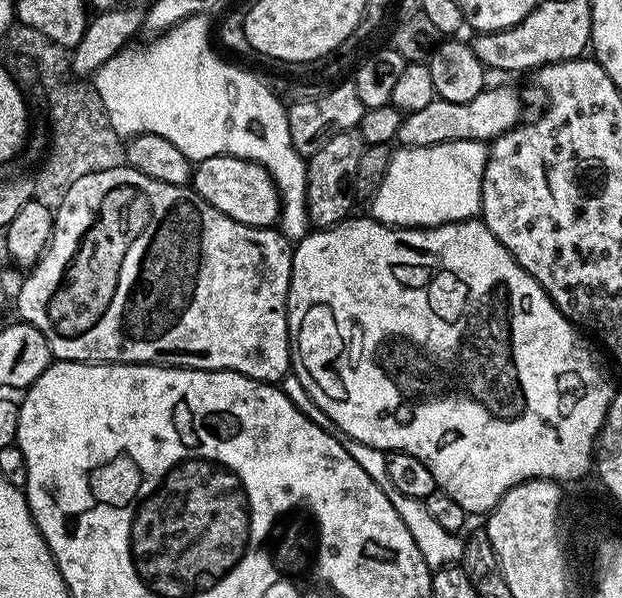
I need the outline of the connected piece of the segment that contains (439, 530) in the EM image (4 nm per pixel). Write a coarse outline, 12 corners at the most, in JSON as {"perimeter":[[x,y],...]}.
{"perimeter":[[340,443],[391,499],[430,570],[457,565],[464,540],[387,475],[386,450]]}

